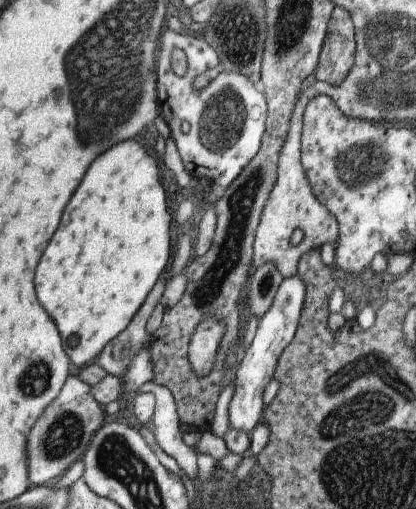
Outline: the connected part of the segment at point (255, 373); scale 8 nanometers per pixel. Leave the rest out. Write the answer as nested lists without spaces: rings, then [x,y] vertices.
[[[297,275],[284,278],[279,285],[277,294],[275,294],[267,314],[261,318],[253,342],[240,362],[235,380],[233,380],[235,391],[228,407],[229,429],[247,433],[262,422],[265,404],[263,392],[273,379],[279,356],[295,336],[301,312],[303,312],[303,304],[305,304],[305,292],[305,284]]]

